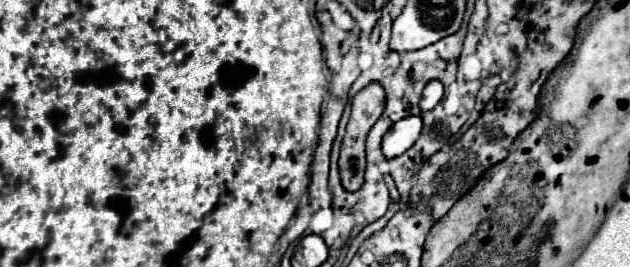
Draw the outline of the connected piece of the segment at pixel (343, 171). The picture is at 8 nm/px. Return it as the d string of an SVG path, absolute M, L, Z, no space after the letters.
M371 83L365 89L361 89L351 103L351 119L347 123L347 131L341 143L341 155L339 155L339 175L345 191L357 191L363 185L363 175L365 175L365 137L369 129L375 125L375 121L381 117L385 107L385 91L381 85Z

